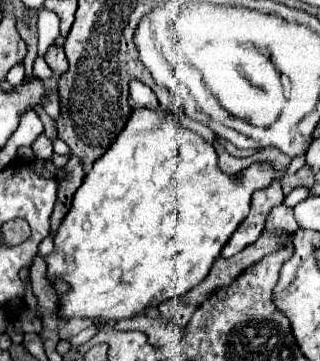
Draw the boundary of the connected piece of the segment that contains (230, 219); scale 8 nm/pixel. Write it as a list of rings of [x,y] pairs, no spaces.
[[[136,105],[132,109],[122,133],[116,137],[116,141],[110,145],[110,149],[94,163],[92,171],[86,175],[84,183],[76,191],[70,213],[66,215],[66,221],[60,225],[58,235],[54,239],[54,251],[46,257],[48,279],[60,277],[66,283],[70,283],[70,287],[72,287],[72,291],[60,299],[60,317],[64,317],[64,319],[72,319],[72,317],[96,319],[96,317],[100,317],[106,325],[112,327],[114,321],[126,319],[126,317],[136,317],[148,305],[158,305],[158,303],[164,303],[172,297],[180,297],[182,293],[188,293],[194,285],[198,285],[198,281],[202,281],[202,277],[206,277],[208,269],[212,269],[212,265],[220,257],[222,247],[228,243],[228,239],[232,237],[236,227],[246,219],[246,215],[250,211],[252,193],[258,189],[270,187],[272,181],[282,181],[282,177],[284,177],[284,171],[274,169],[274,165],[270,161],[258,161],[258,163],[252,163],[246,169],[238,171],[236,175],[226,175],[218,169],[216,149],[208,141],[204,141],[200,135],[194,135],[190,129],[184,129],[180,125],[180,119],[174,119],[172,113],[168,113],[164,109],[152,109],[152,107],[138,107]]]

